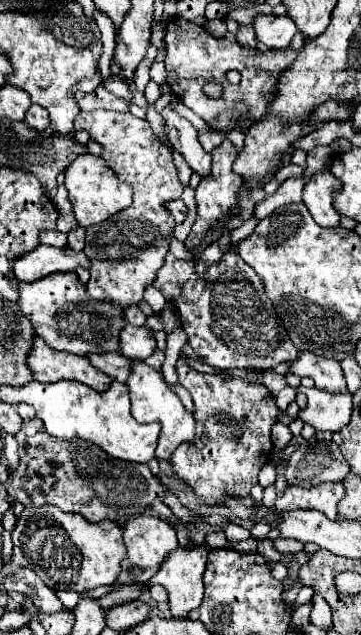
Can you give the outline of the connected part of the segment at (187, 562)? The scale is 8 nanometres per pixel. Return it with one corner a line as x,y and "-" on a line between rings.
178,547
170,553
168,561
162,565
162,569
150,579
152,585
162,585
168,591
168,603
170,603
170,613
174,619
186,619
188,613
202,603
202,593
204,593
204,583
202,575
206,569
206,557
208,551
206,547

